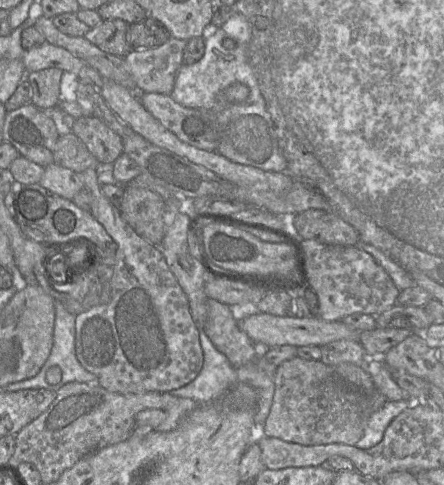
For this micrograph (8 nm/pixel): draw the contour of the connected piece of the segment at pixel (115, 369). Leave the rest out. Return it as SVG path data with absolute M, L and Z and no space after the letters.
M89 168L78 173L81 175L83 181L83 189L86 189L91 197L90 213L97 219L97 221L103 225L107 233L117 244L117 250L115 252L115 263L113 265L113 276L109 280L110 298L105 303L99 303L92 306L78 315L75 319L75 353L80 364L90 373L94 374L99 385L114 393L119 394L144 394L148 392L166 393L175 389L181 388L193 381L203 366L203 350L200 344L199 331L193 321L189 302L186 294L182 290L178 281L170 271L165 258L161 252L159 246L155 246L147 241L142 236L138 235L135 230L122 218L118 207L113 205L101 192L101 184L98 182L98 169Z

